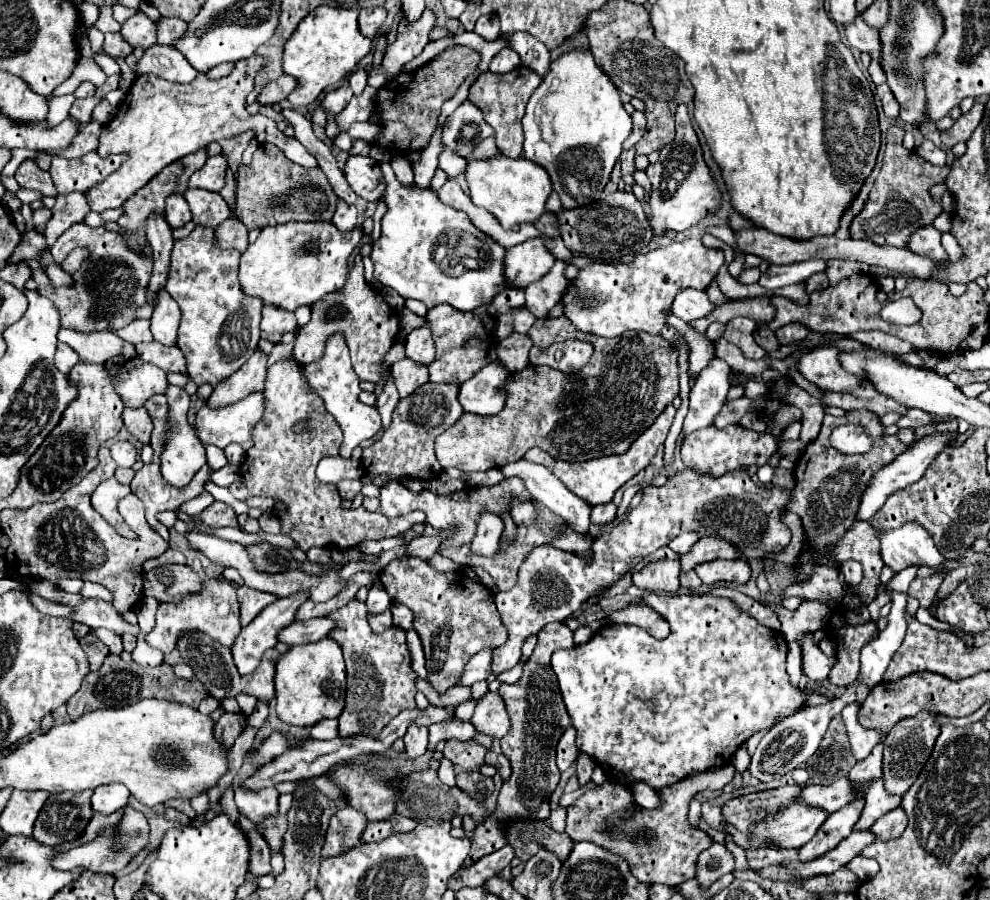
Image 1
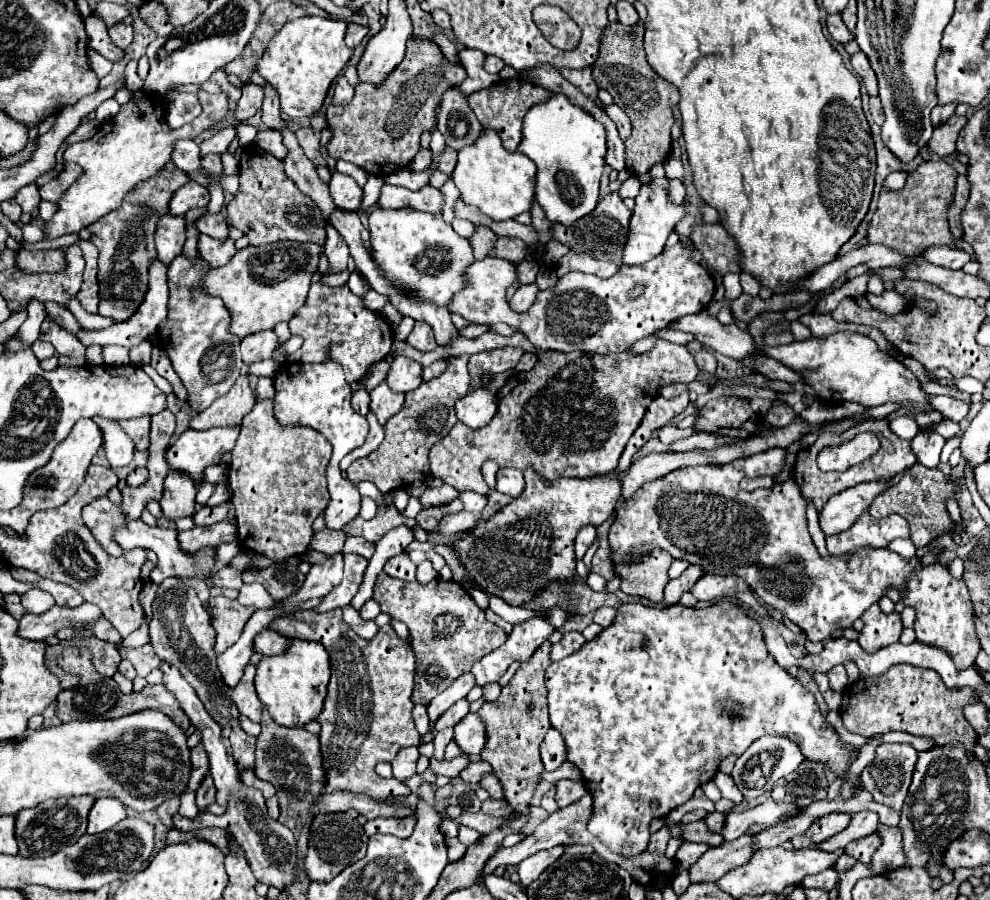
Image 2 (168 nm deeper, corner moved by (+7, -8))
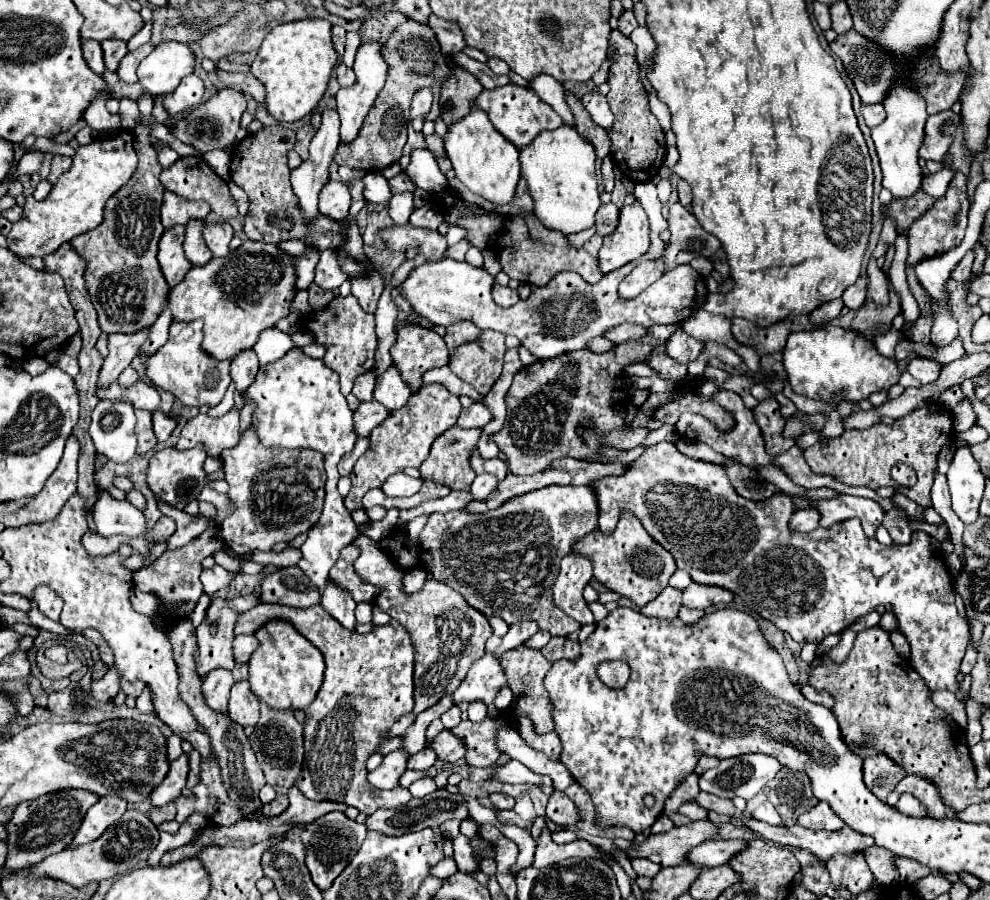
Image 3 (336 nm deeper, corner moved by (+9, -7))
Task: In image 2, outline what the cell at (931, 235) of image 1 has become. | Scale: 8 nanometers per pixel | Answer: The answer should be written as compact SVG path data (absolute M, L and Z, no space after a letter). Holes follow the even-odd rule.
M931 247L923 253L923 257L939 267L945 269L963 269L963 265L971 259L969 253L959 251L959 249L951 249L951 247Z

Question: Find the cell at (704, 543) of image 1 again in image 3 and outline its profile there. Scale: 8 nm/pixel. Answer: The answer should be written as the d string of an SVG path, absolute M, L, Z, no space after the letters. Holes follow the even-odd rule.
M667 586L655 600L651 600L647 606L641 608L645 616L655 616L655 618L675 618L677 610L681 606L681 596L683 592L679 588Z

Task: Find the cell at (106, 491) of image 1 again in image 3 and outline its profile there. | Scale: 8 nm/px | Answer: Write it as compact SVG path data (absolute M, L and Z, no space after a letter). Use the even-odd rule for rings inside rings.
M87 530L83 536L83 546L93 556L109 556L113 550L117 550L125 542L127 542L125 538L105 538L97 530Z

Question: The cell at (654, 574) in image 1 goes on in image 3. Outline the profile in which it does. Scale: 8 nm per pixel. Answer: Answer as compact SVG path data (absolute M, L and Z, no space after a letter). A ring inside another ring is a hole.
M629 512L621 514L621 520L613 534L603 534L597 530L579 540L573 550L593 560L593 576L601 584L633 600L639 608L657 598L657 594L667 586L669 576L677 570L673 556L665 548L661 548L661 544L651 540L641 522L635 516L629 516Z

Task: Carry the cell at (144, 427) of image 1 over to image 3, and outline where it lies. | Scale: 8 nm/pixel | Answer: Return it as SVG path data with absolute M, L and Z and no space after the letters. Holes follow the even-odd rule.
M135 410L137 424L135 424L135 434L137 434L137 454L145 454L151 448L155 448L157 438L153 436L153 426L151 426L151 414L145 410Z

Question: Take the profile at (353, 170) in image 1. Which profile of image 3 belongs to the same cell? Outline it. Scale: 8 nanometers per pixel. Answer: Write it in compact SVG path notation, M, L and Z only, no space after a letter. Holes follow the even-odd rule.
M329 180L319 196L319 212L333 220L341 220L349 214L349 206L351 206L351 194L347 184Z

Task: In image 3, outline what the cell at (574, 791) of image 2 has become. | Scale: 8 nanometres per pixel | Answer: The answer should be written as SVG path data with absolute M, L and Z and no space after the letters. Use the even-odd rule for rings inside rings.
M553 790L553 794L549 796L549 804L547 804L547 816L557 824L573 826L577 822L577 808L565 792Z

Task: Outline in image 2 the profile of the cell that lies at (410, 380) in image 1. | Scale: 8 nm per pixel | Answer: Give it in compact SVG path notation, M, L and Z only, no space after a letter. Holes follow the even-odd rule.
M385 381L379 383L369 395L371 395L369 409L371 409L371 413L375 413L379 425L385 425L387 419L391 415L395 415L403 407L403 401L405 401L405 395L391 391Z

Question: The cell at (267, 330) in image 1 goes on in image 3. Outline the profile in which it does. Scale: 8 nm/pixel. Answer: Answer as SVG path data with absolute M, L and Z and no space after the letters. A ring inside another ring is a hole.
M253 348L241 350L231 362L231 378L235 380L239 392L247 390L253 384L257 372L259 372L259 360Z

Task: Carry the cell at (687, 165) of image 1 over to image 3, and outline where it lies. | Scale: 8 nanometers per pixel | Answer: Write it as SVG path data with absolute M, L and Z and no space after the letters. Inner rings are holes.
M635 200L631 206L621 208L617 232L603 240L599 252L601 270L607 274L641 258L649 250L649 244L649 218Z

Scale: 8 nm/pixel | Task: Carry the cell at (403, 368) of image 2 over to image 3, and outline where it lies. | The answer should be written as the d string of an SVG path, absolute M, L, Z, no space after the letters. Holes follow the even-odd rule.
M391 364L381 376L377 376L377 386L375 386L375 398L385 404L391 412L399 410L411 396L409 384L401 378L401 372L397 370L395 364Z

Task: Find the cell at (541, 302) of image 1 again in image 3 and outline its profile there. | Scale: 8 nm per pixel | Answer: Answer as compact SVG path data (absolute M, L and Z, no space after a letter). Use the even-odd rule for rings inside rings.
M495 284L493 288L493 300L499 304L499 306L513 306L517 304L521 298L519 298L519 292L509 288L509 286L499 286Z

